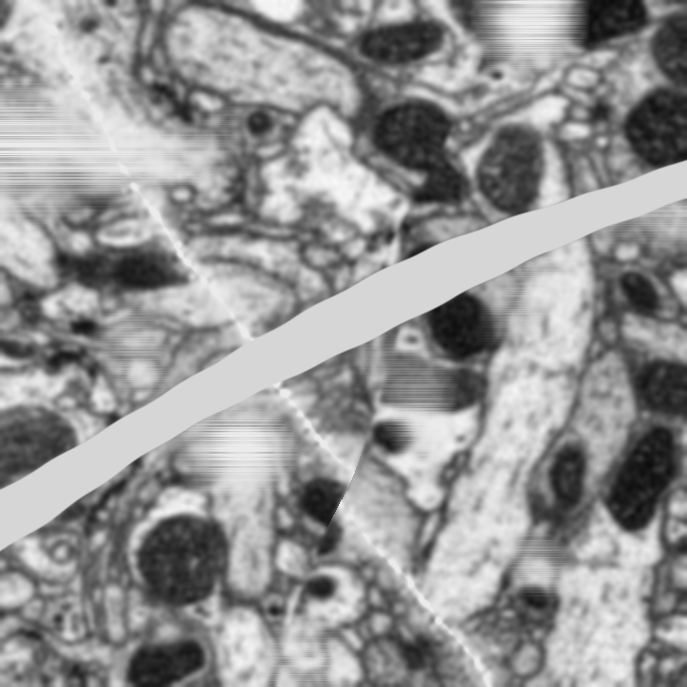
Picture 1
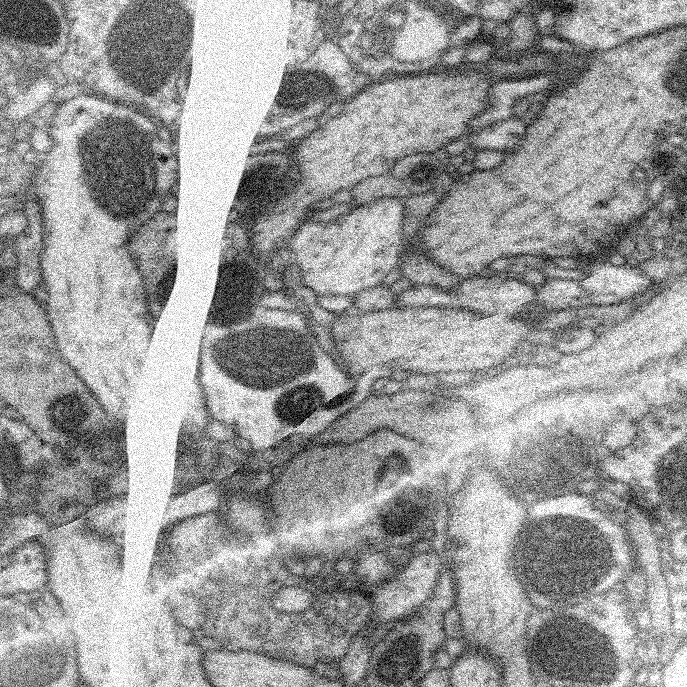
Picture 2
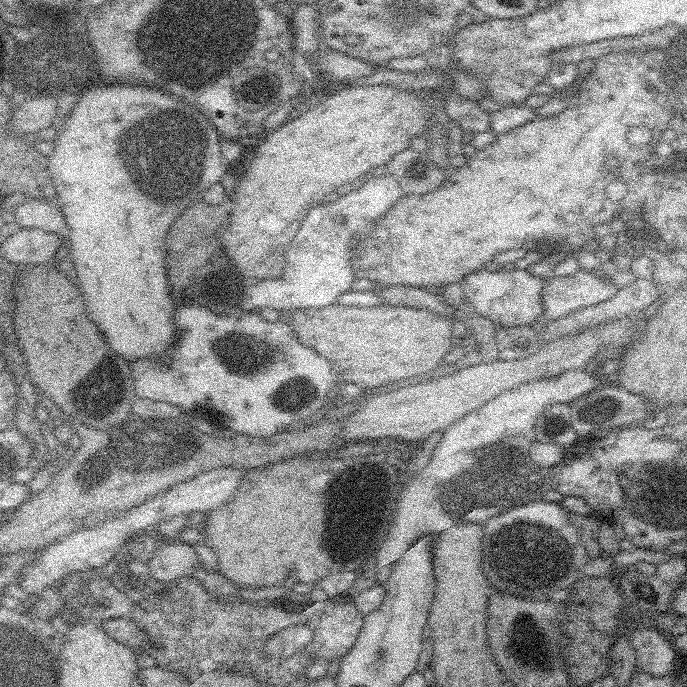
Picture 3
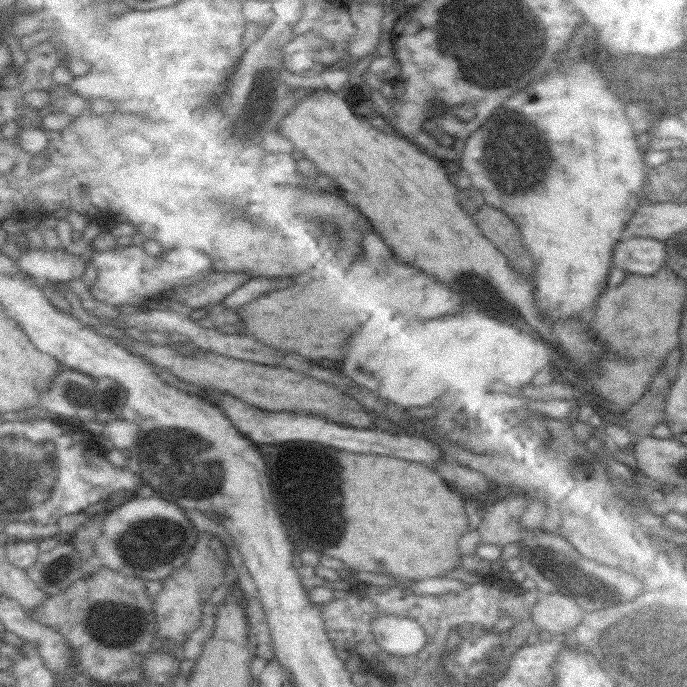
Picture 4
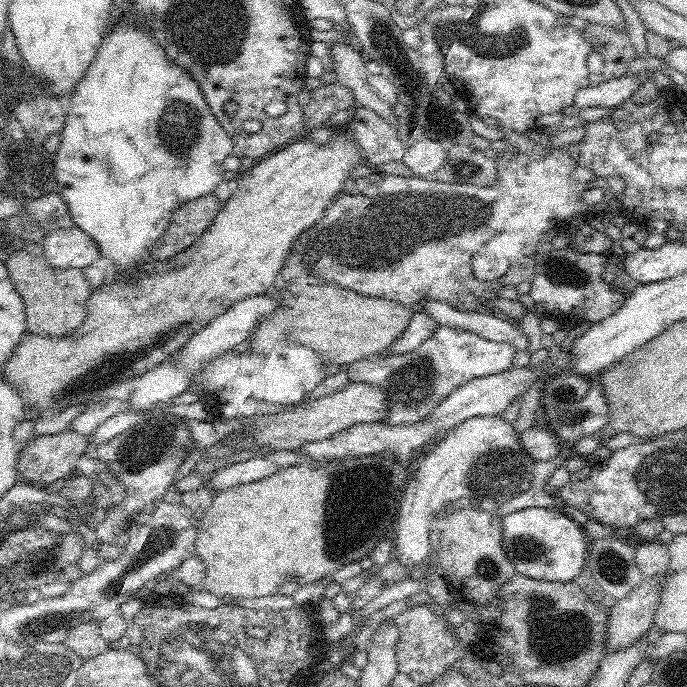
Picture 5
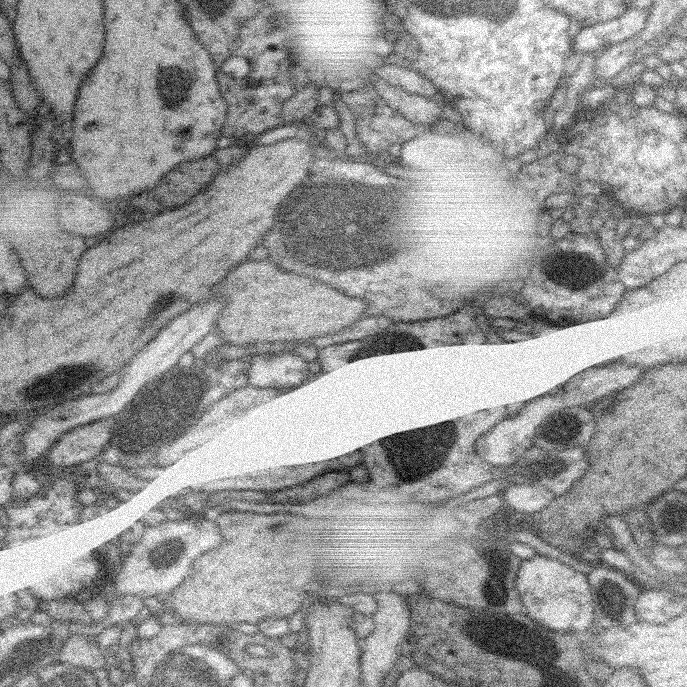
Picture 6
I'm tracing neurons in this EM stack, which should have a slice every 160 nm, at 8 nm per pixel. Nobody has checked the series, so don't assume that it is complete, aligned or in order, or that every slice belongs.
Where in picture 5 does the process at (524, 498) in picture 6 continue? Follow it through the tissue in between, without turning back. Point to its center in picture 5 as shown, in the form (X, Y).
(541, 444)

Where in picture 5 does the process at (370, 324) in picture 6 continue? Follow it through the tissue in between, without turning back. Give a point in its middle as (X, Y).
(422, 326)

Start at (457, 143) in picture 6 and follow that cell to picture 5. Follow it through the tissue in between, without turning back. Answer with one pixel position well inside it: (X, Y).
(425, 156)

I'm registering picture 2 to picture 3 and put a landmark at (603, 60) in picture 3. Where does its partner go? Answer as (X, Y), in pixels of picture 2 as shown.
(623, 68)

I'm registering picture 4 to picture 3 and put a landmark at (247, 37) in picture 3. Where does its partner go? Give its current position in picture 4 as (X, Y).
(442, 47)

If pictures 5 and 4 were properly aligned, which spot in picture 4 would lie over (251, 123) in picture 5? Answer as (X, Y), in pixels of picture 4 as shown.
(443, 128)

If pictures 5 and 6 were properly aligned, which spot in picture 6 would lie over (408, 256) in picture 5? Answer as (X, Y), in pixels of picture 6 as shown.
(395, 251)

